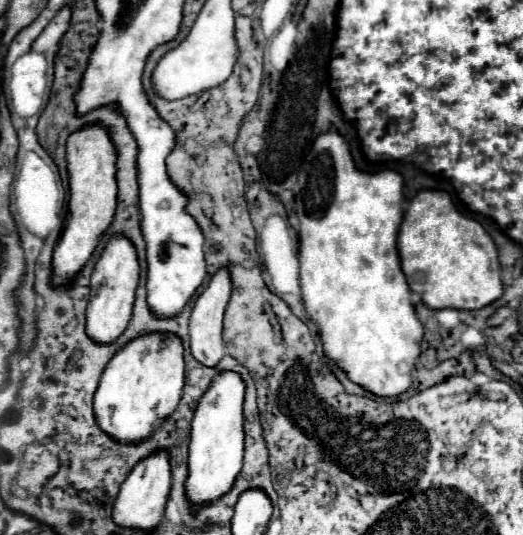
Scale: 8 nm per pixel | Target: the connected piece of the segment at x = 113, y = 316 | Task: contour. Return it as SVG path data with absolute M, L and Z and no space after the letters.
M113 235L105 245L101 257L97 259L91 275L91 301L87 307L87 335L91 335L91 339L95 339L97 343L111 343L125 331L131 319L137 283L139 283L137 247L127 235Z

